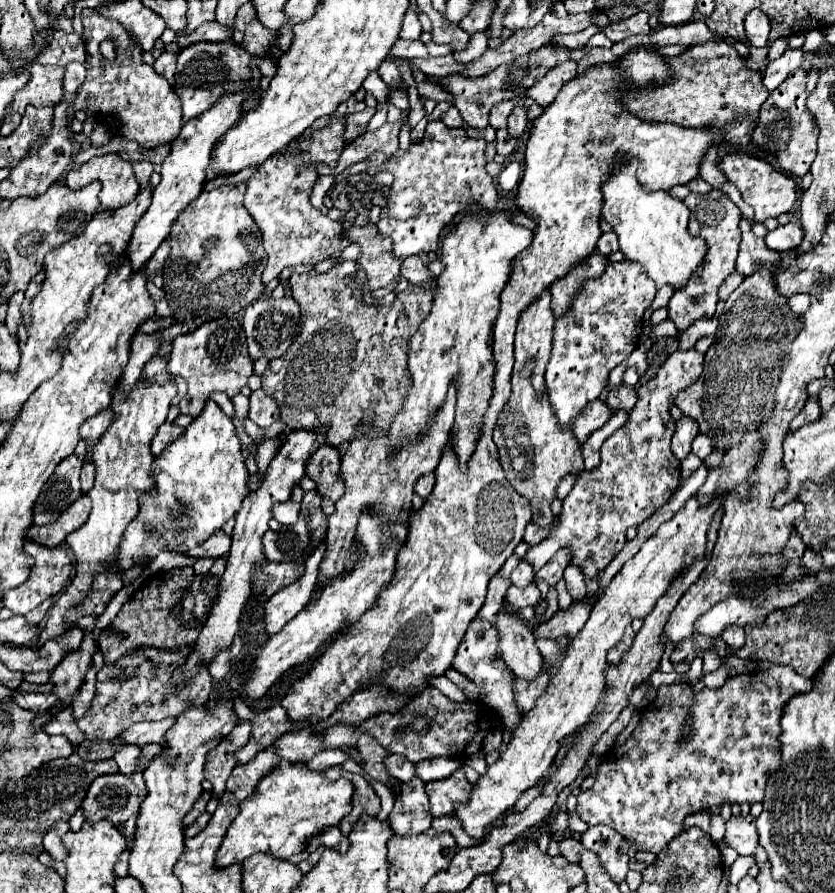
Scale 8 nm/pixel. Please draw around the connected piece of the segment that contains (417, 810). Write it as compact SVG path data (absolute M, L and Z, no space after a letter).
M413 777L409 783L401 785L401 793L395 797L395 805L387 821L401 837L425 833L431 827L433 817L429 813L425 783L421 779Z

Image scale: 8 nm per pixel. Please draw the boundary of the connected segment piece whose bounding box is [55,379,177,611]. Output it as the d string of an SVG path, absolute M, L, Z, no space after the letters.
M143 379L137 383L137 387L125 397L121 391L113 393L111 409L113 409L113 423L107 429L107 433L97 441L93 447L93 461L97 467L97 477L93 489L87 493L93 503L93 511L79 527L67 537L67 545L73 549L77 565L75 565L75 577L65 587L65 591L59 595L55 607L67 605L67 611L75 611L81 601L91 591L93 575L97 573L97 565L111 563L117 557L123 531L125 527L139 515L139 495L141 493L153 493L155 481L153 481L153 453L151 453L151 439L155 437L161 423L165 423L171 399L177 395L177 387L173 383L167 385L143 385Z

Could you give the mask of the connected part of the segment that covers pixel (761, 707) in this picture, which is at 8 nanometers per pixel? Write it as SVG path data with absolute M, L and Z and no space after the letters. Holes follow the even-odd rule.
M771 665L769 669L765 671L759 671L759 673L741 673L741 675L735 675L735 677L727 677L725 685L719 687L719 689L701 689L701 691L693 691L691 685L661 685L657 689L657 697L655 701L651 701L643 711L641 711L641 721L639 725L635 727L635 731L631 733L631 737L627 739L625 745L621 747L615 747L613 751L607 751L605 757L601 757L601 765L597 769L597 777L595 777L595 783L591 789L583 791L583 795L577 797L577 813L579 817L587 823L587 825L609 825L613 827L617 833L621 833L633 847L637 847L637 851L651 851L651 853L659 853L675 835L681 833L683 829L683 821L701 811L701 809L711 809L711 807L719 807L723 803L757 803L757 801L763 801L763 795L765 795L765 785L767 785L767 779L779 769L781 761L781 745L779 745L779 733L781 733L781 713L783 713L783 707L787 705L787 701L799 693L807 693L813 689L813 681L799 675L797 671L793 671L791 667L783 667L783 665ZM691 719L691 731L685 733L685 727L687 727L687 721Z

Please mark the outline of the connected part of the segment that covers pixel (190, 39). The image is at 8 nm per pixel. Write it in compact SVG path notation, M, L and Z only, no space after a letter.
M207 21L199 29L195 29L191 35L187 35L183 39L177 37L177 43L179 43L179 47L187 47L197 41L227 41L227 39L231 39L231 29L221 27L217 21Z

